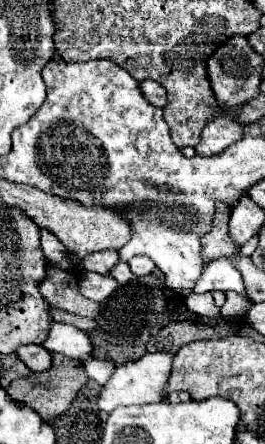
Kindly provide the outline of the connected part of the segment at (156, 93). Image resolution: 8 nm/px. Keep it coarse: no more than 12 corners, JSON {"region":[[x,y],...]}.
{"region":[[143,80],[139,88],[147,102],[165,106],[167,92],[155,80]]}

